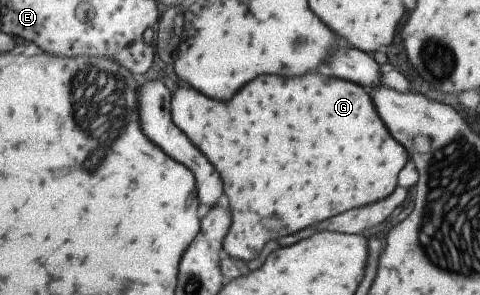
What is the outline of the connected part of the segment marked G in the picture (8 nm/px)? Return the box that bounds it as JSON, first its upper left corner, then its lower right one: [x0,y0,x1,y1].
[172,73,409,263]

